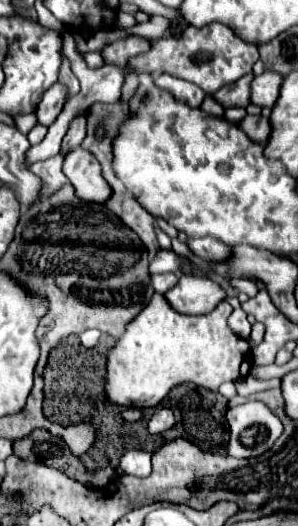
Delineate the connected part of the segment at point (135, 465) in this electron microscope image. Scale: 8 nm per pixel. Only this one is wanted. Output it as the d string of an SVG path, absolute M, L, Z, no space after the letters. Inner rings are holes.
M129 450L121 458L121 470L131 476L149 476L151 474L151 454L143 450Z

